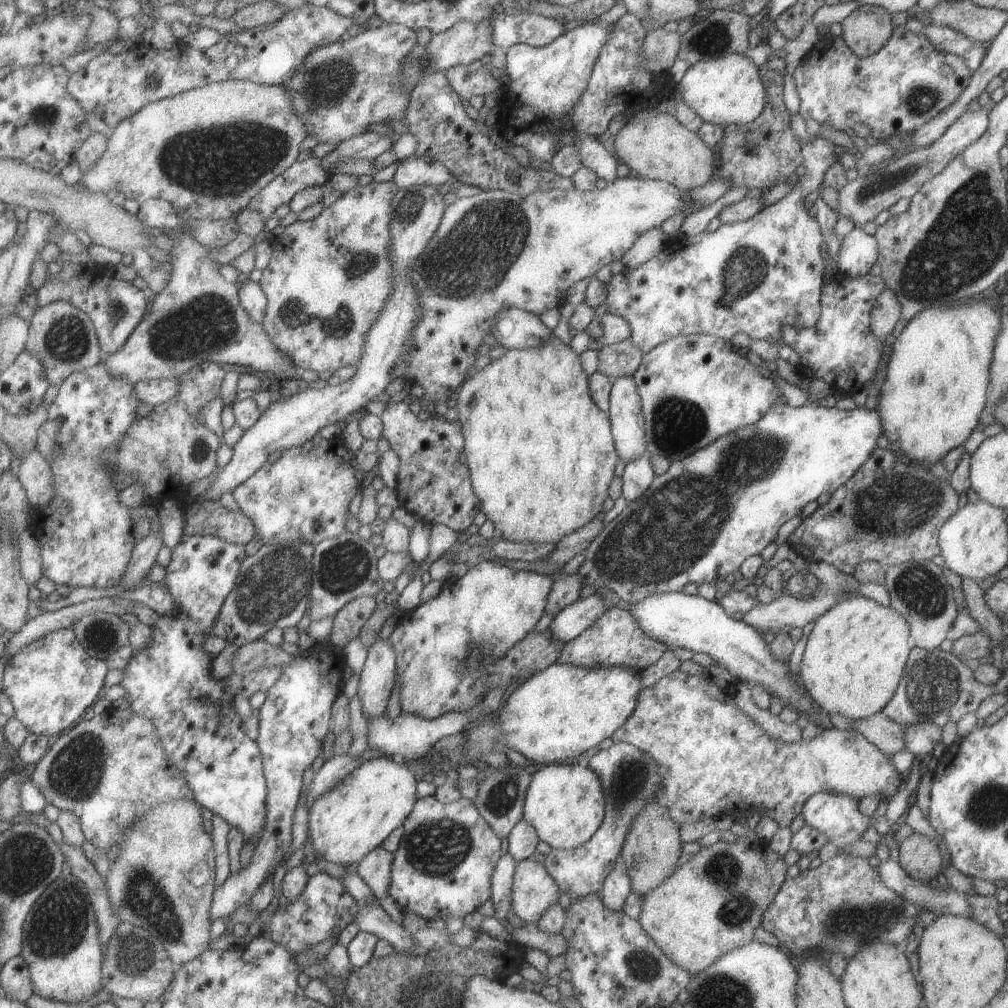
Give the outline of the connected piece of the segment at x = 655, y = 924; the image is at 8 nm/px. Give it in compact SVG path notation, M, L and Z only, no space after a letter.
M745 835L733 843L719 839L703 847L689 862L678 866L669 878L641 897L639 924L671 962L691 976L696 975L727 951L753 940L753 932L761 924L763 911L787 877L786 867L784 857L773 852L765 840L749 841Z

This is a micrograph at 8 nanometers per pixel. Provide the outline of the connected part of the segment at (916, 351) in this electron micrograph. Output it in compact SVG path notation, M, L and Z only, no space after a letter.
M993 297L971 300L957 308L928 308L919 311L892 342L875 410L880 416L882 434L895 456L901 456L905 462L928 467L941 460L952 448L963 445L973 432L986 405L992 348L1000 329L1000 306L1000 302Z

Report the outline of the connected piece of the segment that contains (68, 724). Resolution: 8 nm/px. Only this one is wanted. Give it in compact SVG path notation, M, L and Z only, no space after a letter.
M59 629L47 636L33 641L19 654L16 654L5 666L3 676L3 692L7 695L13 707L15 716L22 720L31 733L53 736L61 735L70 730L81 720L83 712L95 704L105 689L105 678L109 674L110 666L105 660L99 660L89 656L89 653L73 629Z

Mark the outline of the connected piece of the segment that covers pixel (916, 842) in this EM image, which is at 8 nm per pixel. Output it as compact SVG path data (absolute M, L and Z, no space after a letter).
M911 833L896 844L898 863L916 881L928 884L943 870L938 846L919 833Z

